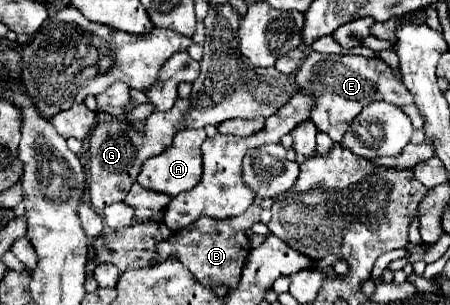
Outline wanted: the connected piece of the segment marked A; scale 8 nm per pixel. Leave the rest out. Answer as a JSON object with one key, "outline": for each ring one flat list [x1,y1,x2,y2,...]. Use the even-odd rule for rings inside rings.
{"outline":[[204,128,202,130,180,130,174,136,174,142,166,152,162,152,160,156,154,156,154,158,150,158,142,164,142,170,136,178,138,184,142,188,166,194,170,198,178,196,180,192,186,192,186,190,194,188,200,182,200,176,202,176,200,146,202,146,204,140,206,140,206,130]]}

